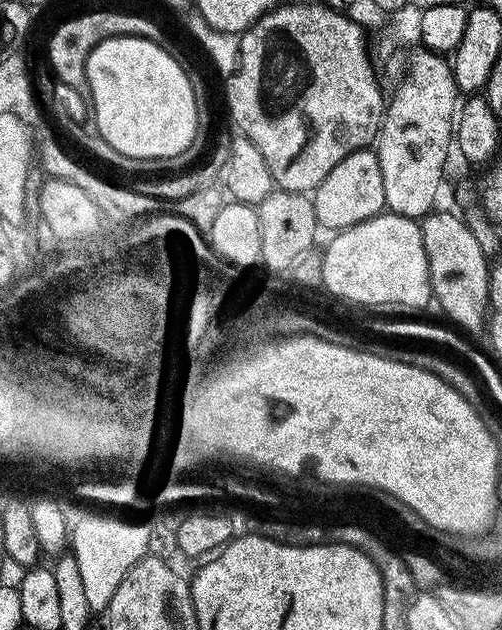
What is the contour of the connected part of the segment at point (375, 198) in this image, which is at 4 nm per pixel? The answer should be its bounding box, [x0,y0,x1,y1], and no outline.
[312,148,386,232]

